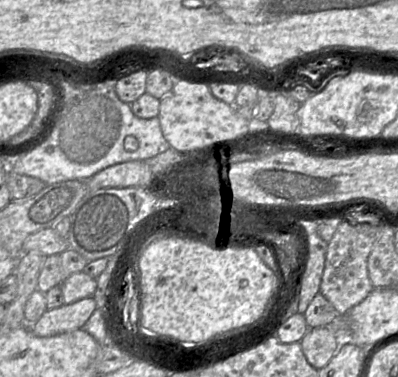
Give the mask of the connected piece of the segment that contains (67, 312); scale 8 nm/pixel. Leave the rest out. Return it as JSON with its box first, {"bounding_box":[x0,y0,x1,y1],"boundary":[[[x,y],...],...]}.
{"bounding_box":[30,297,96,337],"boundary":[[[87,297],[72,304],[63,304],[47,309],[40,319],[30,327],[38,337],[55,336],[81,329],[96,309],[96,302]]]}

